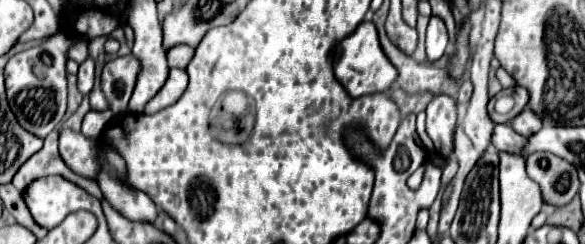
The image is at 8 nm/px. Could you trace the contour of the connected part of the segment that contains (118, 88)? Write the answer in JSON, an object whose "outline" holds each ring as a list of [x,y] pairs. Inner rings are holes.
{"outline":[[[135,55],[117,57],[105,65],[101,87],[115,115],[127,111],[127,103],[131,99],[139,71],[141,71],[141,61]]]}

